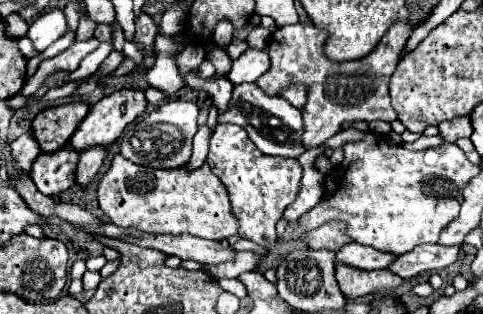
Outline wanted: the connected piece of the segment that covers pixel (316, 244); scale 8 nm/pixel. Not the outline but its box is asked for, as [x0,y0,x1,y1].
[301,224,351,250]

